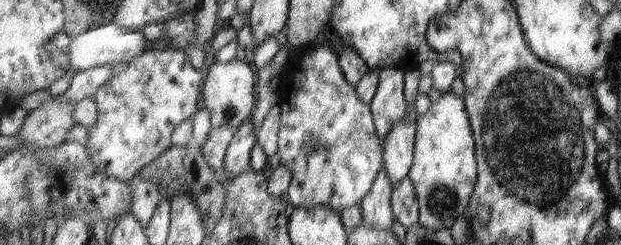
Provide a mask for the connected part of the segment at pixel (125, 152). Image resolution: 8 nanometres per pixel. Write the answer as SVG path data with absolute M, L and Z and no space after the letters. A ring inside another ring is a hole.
M155 46L131 60L118 74L111 77L112 80L108 80L94 97L97 103L97 121L89 128L90 138L85 145L92 163L98 165L110 177L129 182L141 169L156 161L173 146L174 131L183 122L192 119L202 108L204 72L192 66L190 58L182 49L162 50Z

